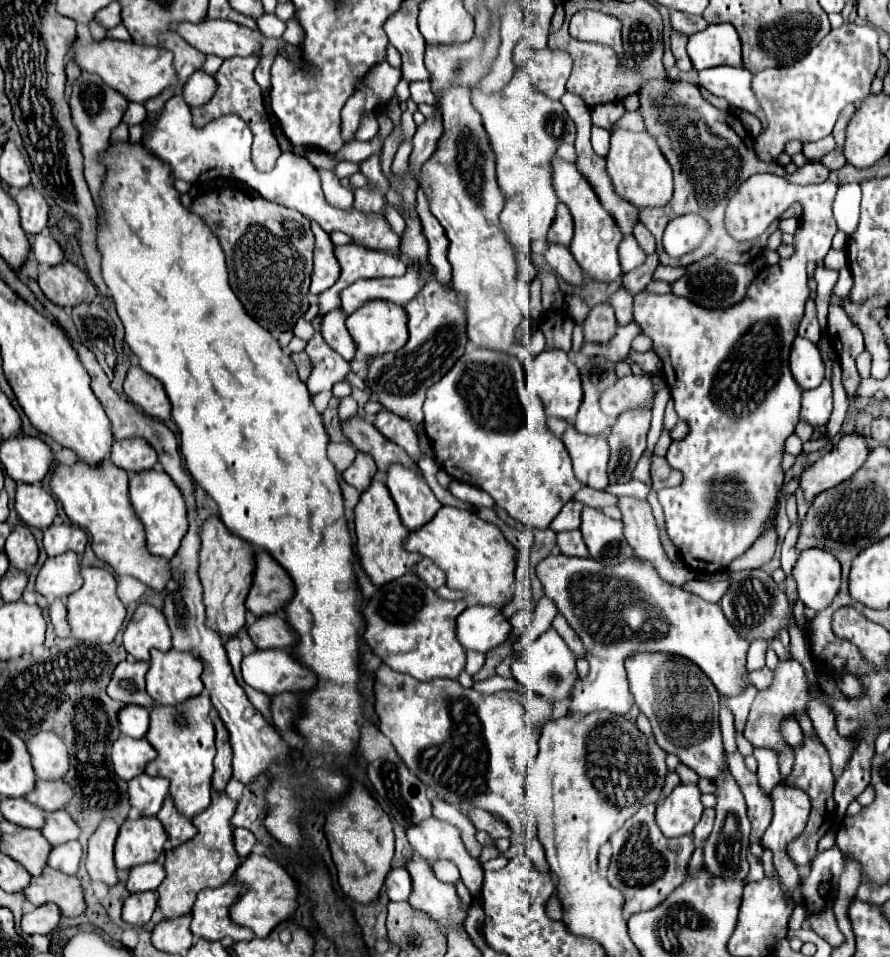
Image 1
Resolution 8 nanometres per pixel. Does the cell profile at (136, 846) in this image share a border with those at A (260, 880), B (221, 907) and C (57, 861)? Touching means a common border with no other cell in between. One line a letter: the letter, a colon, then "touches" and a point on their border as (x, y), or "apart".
A: apart
B: apart
C: apart

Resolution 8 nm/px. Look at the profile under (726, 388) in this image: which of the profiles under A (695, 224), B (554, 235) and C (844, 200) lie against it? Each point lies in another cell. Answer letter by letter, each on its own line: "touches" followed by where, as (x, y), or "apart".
A: apart
B: apart
C: touches (832, 209)

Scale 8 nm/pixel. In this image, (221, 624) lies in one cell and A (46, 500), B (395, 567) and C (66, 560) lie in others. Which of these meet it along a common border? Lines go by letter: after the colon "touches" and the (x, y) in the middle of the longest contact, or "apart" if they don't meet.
A: apart
B: apart
C: apart

